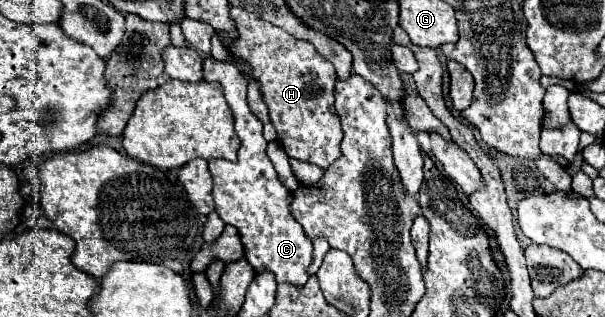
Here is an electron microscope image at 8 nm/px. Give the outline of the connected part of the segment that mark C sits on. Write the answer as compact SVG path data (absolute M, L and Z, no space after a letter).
M213 57L203 59L203 79L217 81L223 87L225 101L231 107L235 119L235 133L241 141L237 151L237 161L225 159L209 159L209 171L213 175L213 201L217 215L237 227L241 241L245 245L245 259L253 267L257 275L263 271L271 271L277 283L293 283L305 285L309 279L309 265L313 261L313 245L305 235L303 227L291 215L291 199L293 193L279 181L273 163L269 161L263 139L263 125L251 113L247 105L247 79L239 73L239 69L231 63L221 63Z

